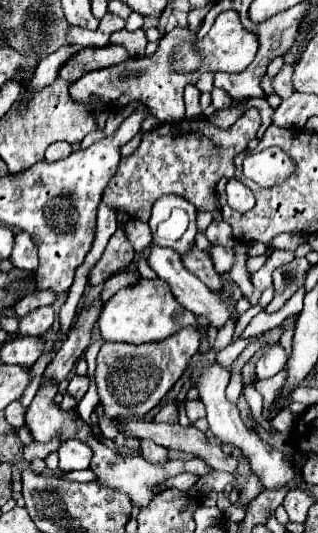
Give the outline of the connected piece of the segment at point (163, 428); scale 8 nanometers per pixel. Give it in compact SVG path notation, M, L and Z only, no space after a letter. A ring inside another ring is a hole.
M129 419L129 421L123 421L123 427L127 429L127 433L139 439L149 439L165 449L177 449L177 451L195 455L215 471L235 473L237 469L237 459L225 455L217 443L211 443L209 439L205 439L205 433L199 431L195 425L181 427L179 423L165 425L165 423Z

